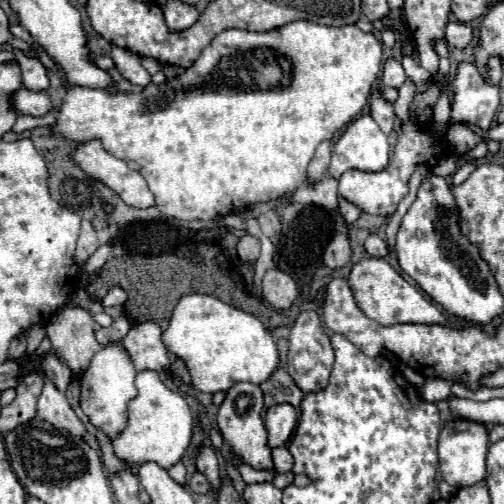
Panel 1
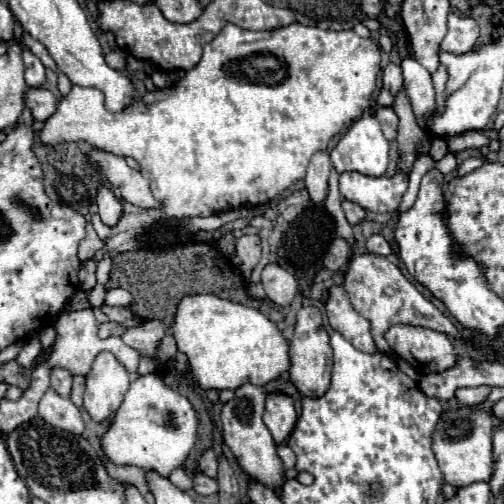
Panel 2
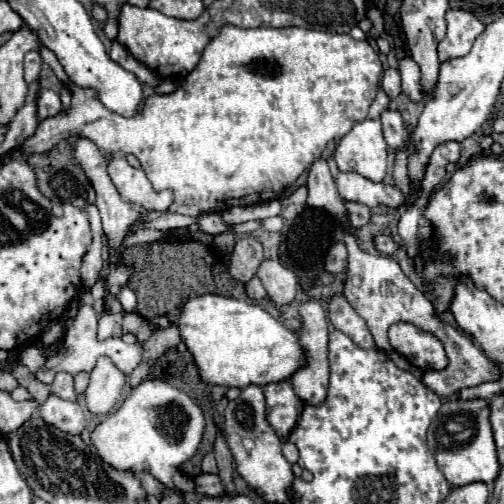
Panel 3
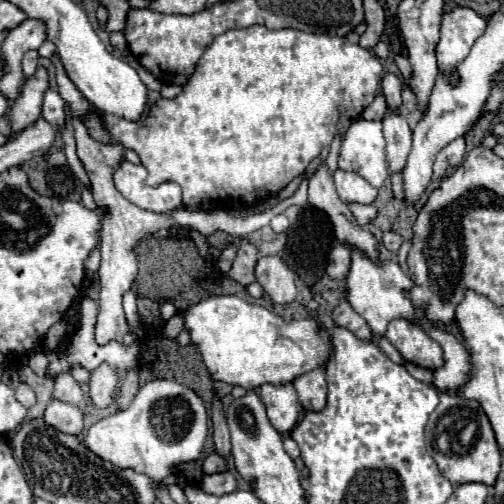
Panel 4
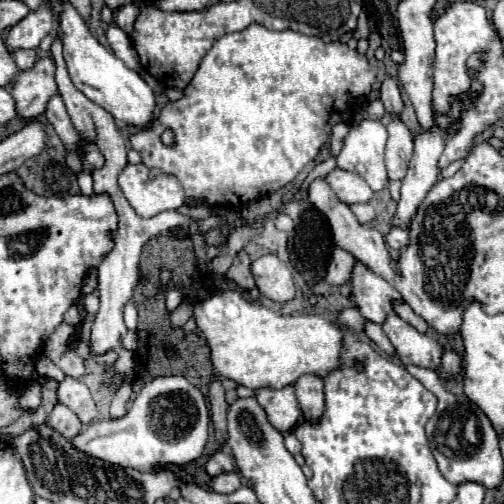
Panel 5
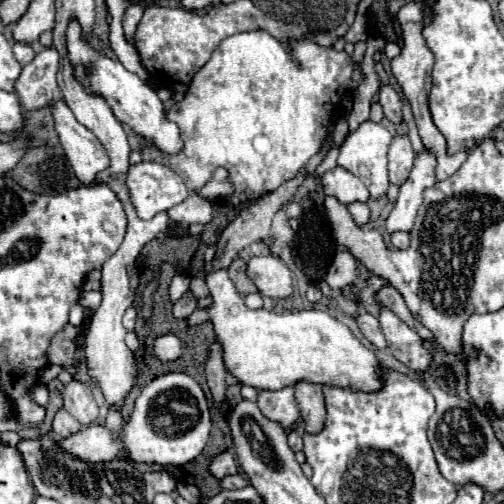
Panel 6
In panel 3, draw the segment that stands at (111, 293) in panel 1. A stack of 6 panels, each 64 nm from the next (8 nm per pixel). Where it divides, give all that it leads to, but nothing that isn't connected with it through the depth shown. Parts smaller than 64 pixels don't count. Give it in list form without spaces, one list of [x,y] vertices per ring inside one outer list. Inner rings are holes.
[[[122,288],[118,294],[116,294],[116,300],[122,304],[122,308],[126,312],[134,312],[136,310],[136,296],[130,288]]]

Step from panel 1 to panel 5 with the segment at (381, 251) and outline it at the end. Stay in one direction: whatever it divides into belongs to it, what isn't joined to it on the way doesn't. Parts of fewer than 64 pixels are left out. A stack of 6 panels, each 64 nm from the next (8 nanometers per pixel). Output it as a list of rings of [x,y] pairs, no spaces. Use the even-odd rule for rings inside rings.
[[[392,228],[386,236],[386,244],[394,250],[400,250],[400,248],[406,248],[408,246],[408,234],[402,230],[402,228]]]

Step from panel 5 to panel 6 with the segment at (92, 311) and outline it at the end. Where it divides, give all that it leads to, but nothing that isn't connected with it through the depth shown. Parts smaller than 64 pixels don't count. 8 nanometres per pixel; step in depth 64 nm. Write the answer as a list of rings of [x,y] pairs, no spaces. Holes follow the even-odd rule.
[[[82,292],[80,296],[80,304],[88,310],[96,310],[100,306],[100,300],[102,300],[100,292]]]

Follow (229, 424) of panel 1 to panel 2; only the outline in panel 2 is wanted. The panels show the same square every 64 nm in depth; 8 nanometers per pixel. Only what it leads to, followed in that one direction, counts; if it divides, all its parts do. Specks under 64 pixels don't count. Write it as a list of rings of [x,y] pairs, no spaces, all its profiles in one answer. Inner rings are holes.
[[[242,384],[234,392],[234,398],[228,400],[224,404],[224,408],[222,408],[222,414],[220,414],[222,436],[224,436],[226,446],[234,452],[240,468],[246,474],[250,474],[256,482],[280,488],[284,484],[284,470],[282,470],[280,458],[276,454],[276,446],[274,446],[274,440],[272,440],[272,434],[262,422],[264,400],[266,400],[266,394],[264,394],[264,390],[260,386]]]

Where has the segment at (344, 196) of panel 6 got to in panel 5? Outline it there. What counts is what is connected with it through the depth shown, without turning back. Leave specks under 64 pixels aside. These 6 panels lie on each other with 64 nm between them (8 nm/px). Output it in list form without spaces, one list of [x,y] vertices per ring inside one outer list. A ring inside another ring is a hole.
[[[334,168],[328,176],[326,176],[328,184],[332,186],[332,190],[336,192],[336,196],[344,202],[344,204],[356,204],[356,202],[370,202],[374,192],[372,188],[368,188],[368,184],[356,174],[356,172],[346,172],[342,168]]]

